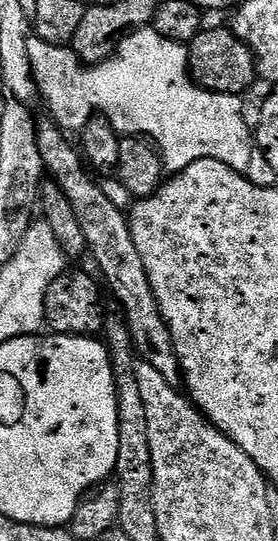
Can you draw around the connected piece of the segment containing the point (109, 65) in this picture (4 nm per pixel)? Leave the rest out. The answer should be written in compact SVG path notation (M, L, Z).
M150 27L132 31L116 44L111 55L101 62L101 67L81 67L79 58L70 48L50 45L34 35L27 38L27 54L31 76L35 79L38 92L47 100L52 113L50 116L60 129L83 130L93 111L99 110L115 126L118 134L138 135L153 143L162 158L162 168L168 174L179 173L201 159L220 161L233 171L246 174L249 155L253 151L253 129L252 126L247 126L247 121L243 118L243 105L239 102L242 100L236 94L210 93L208 89L195 84L187 68L187 49L176 41L157 35Z

